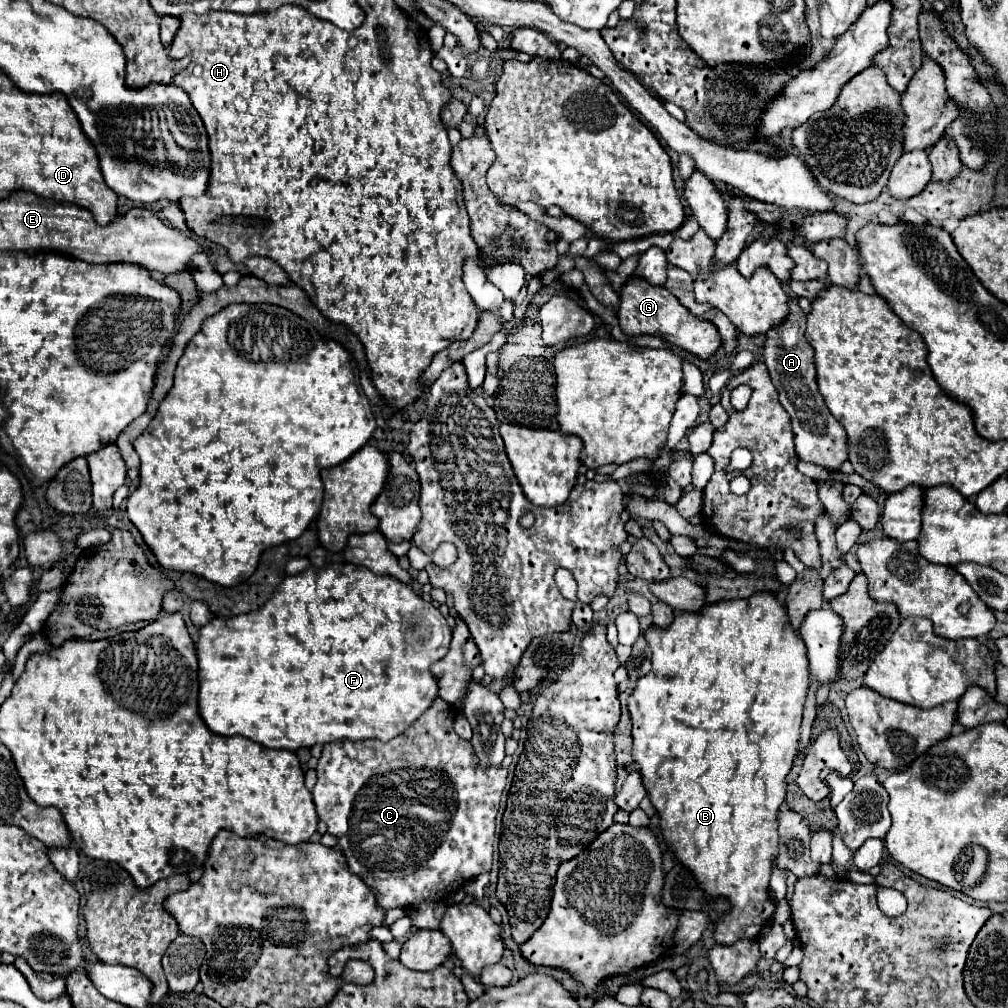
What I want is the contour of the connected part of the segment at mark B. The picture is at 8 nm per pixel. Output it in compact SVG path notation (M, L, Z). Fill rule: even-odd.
M773 591L753 593L749 599L725 599L711 605L705 605L695 613L679 613L675 611L675 619L667 629L651 625L645 631L645 641L651 647L651 663L653 669L637 681L633 695L629 697L629 713L633 721L633 757L643 775L643 785L651 797L653 807L661 817L661 829L675 851L675 857L693 871L701 887L711 897L727 897L731 901L731 911L721 917L715 925L715 941L723 945L731 945L741 937L757 939L757 933L763 925L767 925L773 917L775 903L769 899L769 877L771 863L777 855L777 811L785 801L785 777L791 771L793 759L797 755L799 727L803 717L803 705L809 689L809 665L807 665L807 649L799 633L791 627L785 603L777 599Z

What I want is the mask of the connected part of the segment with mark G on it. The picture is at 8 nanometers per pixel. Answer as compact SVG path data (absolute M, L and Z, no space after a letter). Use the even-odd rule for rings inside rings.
M629 277L629 281L623 285L617 319L619 319L623 333L629 337L643 335L643 333L659 335L659 337L667 339L669 343L675 343L683 351L693 353L701 359L711 357L717 351L717 347L721 345L719 331L711 321L705 321L705 319L699 319L697 315L693 315L687 307L683 307L679 303L679 299L667 287L661 287L661 285L655 287L641 277Z

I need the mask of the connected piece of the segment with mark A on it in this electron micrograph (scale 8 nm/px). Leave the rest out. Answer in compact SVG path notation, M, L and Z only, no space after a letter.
M789 299L789 315L785 321L767 331L765 341L765 365L771 373L771 381L779 391L779 403L789 413L793 423L793 435L797 445L797 455L803 461L819 463L829 469L839 469L841 463L847 459L847 445L845 445L845 429L841 423L829 413L815 381L815 359L813 347L805 339L805 319L807 315L797 305L797 299Z

